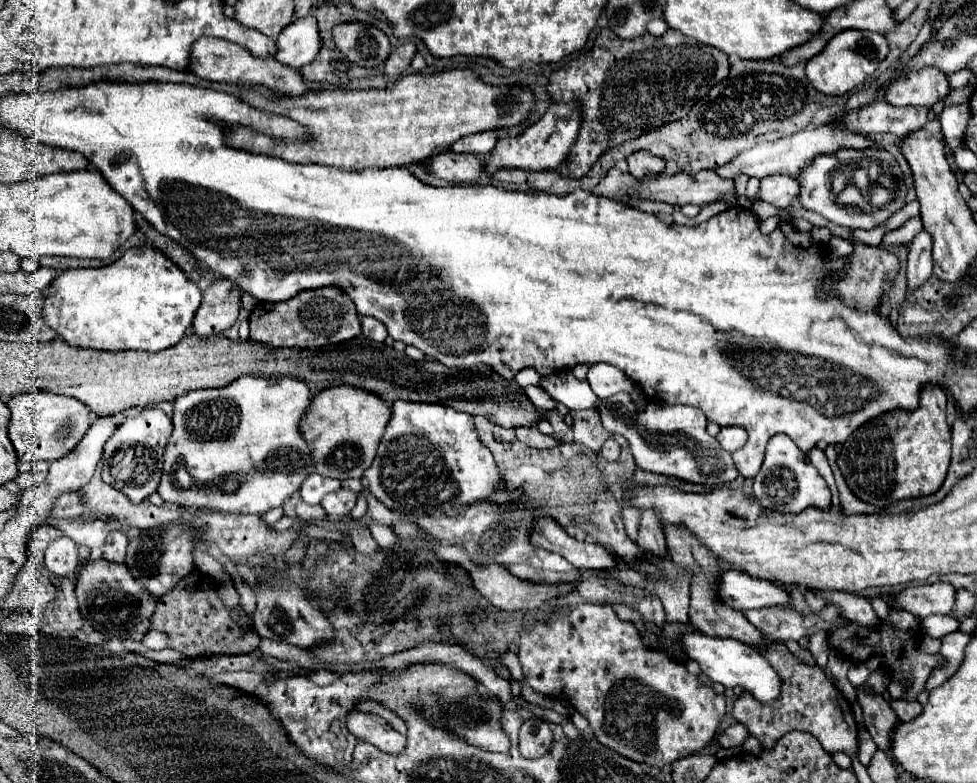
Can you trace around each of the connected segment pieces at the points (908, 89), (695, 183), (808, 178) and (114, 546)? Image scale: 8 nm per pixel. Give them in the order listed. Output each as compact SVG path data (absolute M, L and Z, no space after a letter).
M922 70L922 74L914 74L914 78L902 78L890 94L886 94L886 102L894 106L916 106L916 108L932 108L942 102L950 94L948 76L938 70Z
M702 170L698 174L676 174L640 180L640 198L660 200L668 204L694 204L706 206L716 198L736 192L734 180L722 178L712 170Z
M871 148L866 150L854 150L847 149L838 150L838 156L820 156L818 160L814 160L814 166L810 166L810 170L804 170L804 174L798 176L800 180L800 204L806 208L806 210L812 210L828 220L832 220L834 224L840 224L840 226L846 226L846 228L862 228L862 230L874 230L878 226L882 226L896 210L900 210L904 206L904 198L898 198L882 208L882 210L874 210L874 212L856 212L856 210L846 210L846 206L840 206L836 202L836 194L832 192L832 174L836 172L838 164L852 164L857 163L864 158L869 158L871 160L883 160L884 156L889 157L889 153L884 149Z
M112 530L102 546L102 556L112 562L124 562L126 546L128 546L128 536L120 530Z

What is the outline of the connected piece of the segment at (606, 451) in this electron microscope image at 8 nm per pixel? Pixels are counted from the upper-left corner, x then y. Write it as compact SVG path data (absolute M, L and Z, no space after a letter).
M608 438L608 440L602 444L598 456L600 456L602 460L606 460L606 462L618 460L618 458L620 458L620 446L618 446L618 442L616 442L614 438Z

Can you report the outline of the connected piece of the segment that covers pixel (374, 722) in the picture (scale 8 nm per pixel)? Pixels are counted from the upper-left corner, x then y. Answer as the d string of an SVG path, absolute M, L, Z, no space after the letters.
M354 710L354 714L350 714L350 732L366 738L386 754L400 754L406 748L406 738L376 714Z

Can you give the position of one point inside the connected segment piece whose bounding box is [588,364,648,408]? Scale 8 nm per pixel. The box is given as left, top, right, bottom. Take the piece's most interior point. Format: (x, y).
(606, 381)

